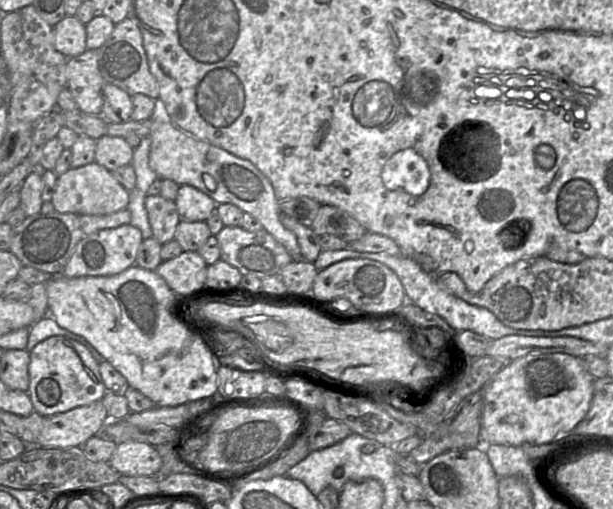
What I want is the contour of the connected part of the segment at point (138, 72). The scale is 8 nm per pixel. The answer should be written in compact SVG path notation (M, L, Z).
M131 18L117 23L98 51L98 65L105 83L111 83L125 91L129 96L146 95L154 100L159 98L159 86L151 74L147 55L143 48L140 27Z

